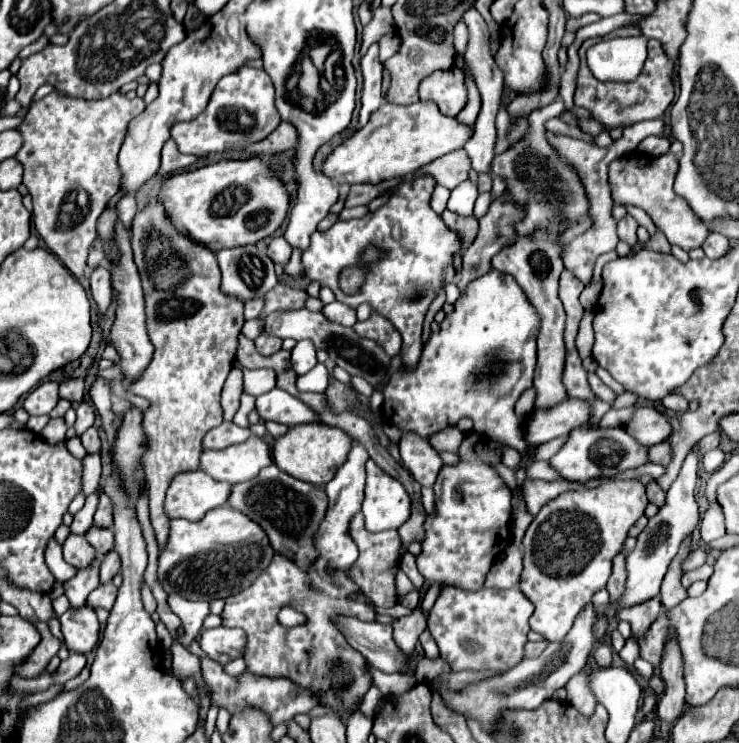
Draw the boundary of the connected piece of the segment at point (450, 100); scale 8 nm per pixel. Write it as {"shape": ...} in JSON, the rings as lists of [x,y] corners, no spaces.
{"shape":[[[451,68],[445,72],[433,72],[419,84],[419,100],[435,102],[445,116],[457,116],[467,104],[467,86],[463,72]]]}

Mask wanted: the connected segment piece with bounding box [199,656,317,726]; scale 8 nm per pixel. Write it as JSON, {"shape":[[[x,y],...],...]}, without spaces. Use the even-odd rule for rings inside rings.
{"shape":[[[199,656],[199,660],[201,660],[203,678],[211,692],[211,700],[219,708],[225,708],[229,714],[239,714],[247,708],[253,708],[253,710],[265,712],[269,716],[269,722],[273,726],[279,726],[279,724],[287,722],[289,718],[295,718],[297,714],[307,714],[313,706],[317,706],[317,702],[313,702],[313,698],[309,698],[309,690],[297,690],[297,686],[293,686],[285,678],[265,678],[265,676],[255,676],[255,674],[245,674],[245,672],[241,676],[233,678],[223,672],[219,662],[215,662],[207,656]]]}

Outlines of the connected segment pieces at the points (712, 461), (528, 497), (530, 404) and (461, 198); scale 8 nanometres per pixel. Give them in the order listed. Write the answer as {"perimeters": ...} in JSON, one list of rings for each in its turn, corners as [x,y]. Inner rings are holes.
{"perimeters":[[[[709,450],[707,454],[705,454],[705,458],[703,458],[703,470],[705,472],[709,472],[709,474],[713,474],[721,464],[723,464],[723,452],[721,450]]],[[[555,480],[555,482],[523,482],[525,492],[525,506],[531,516],[537,516],[541,506],[551,498],[557,498],[561,492],[567,490],[581,490],[585,482],[571,482],[571,480]]],[[[529,388],[527,392],[521,394],[521,398],[517,400],[517,406],[515,406],[515,412],[517,412],[519,418],[527,418],[533,412],[533,408],[535,408],[535,396],[537,396],[535,388]]],[[[467,180],[463,184],[459,184],[453,192],[451,192],[451,198],[449,198],[449,204],[447,208],[459,216],[471,216],[473,214],[473,204],[477,200],[477,186]]]]}

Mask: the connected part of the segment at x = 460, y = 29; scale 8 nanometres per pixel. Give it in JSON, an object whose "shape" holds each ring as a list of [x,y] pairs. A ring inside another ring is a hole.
{"shape":[[[462,21],[453,28],[453,44],[457,53],[464,54],[467,48],[467,27]]]}

